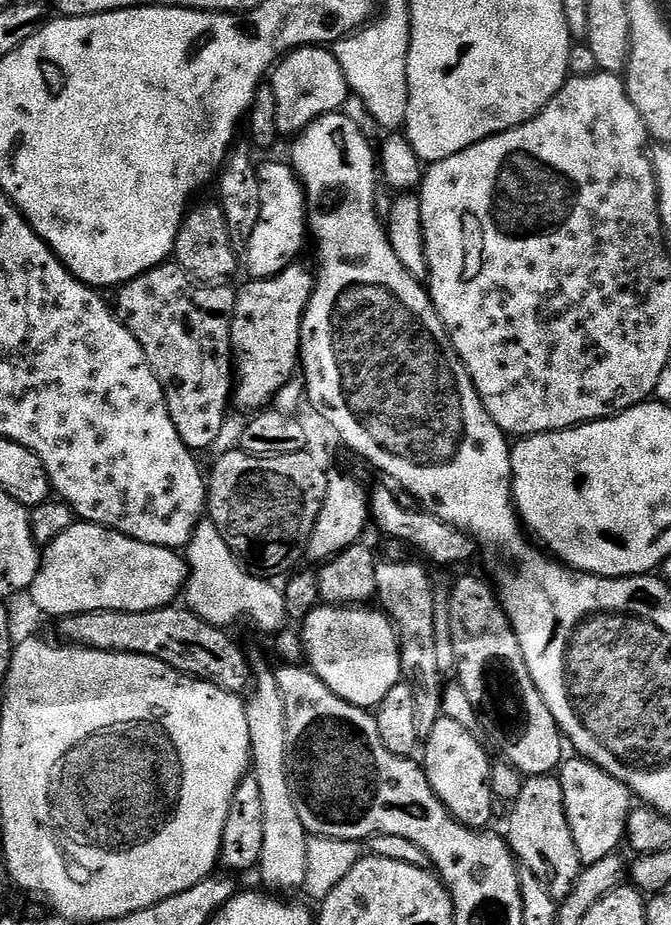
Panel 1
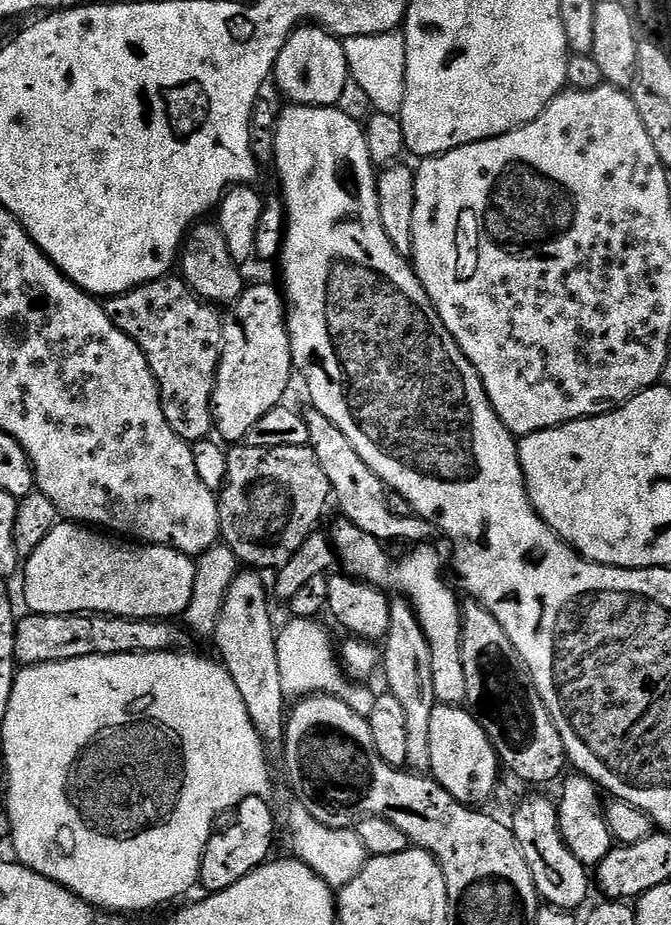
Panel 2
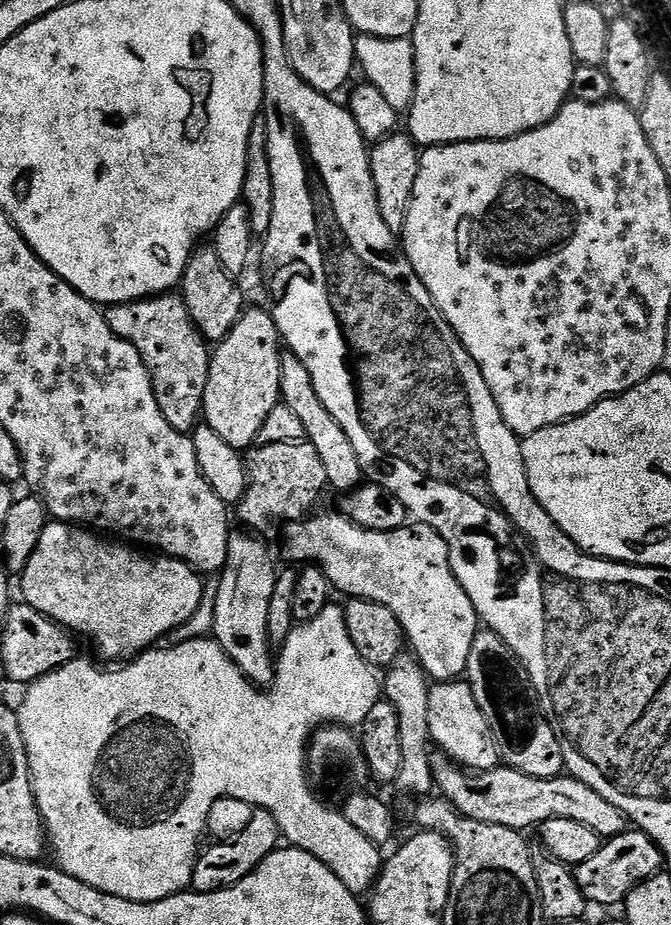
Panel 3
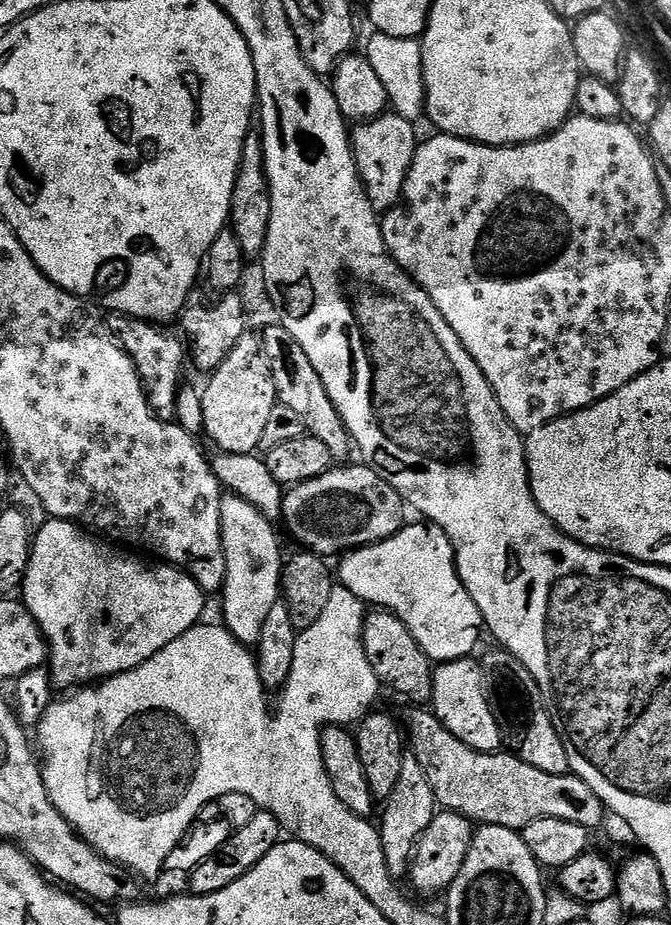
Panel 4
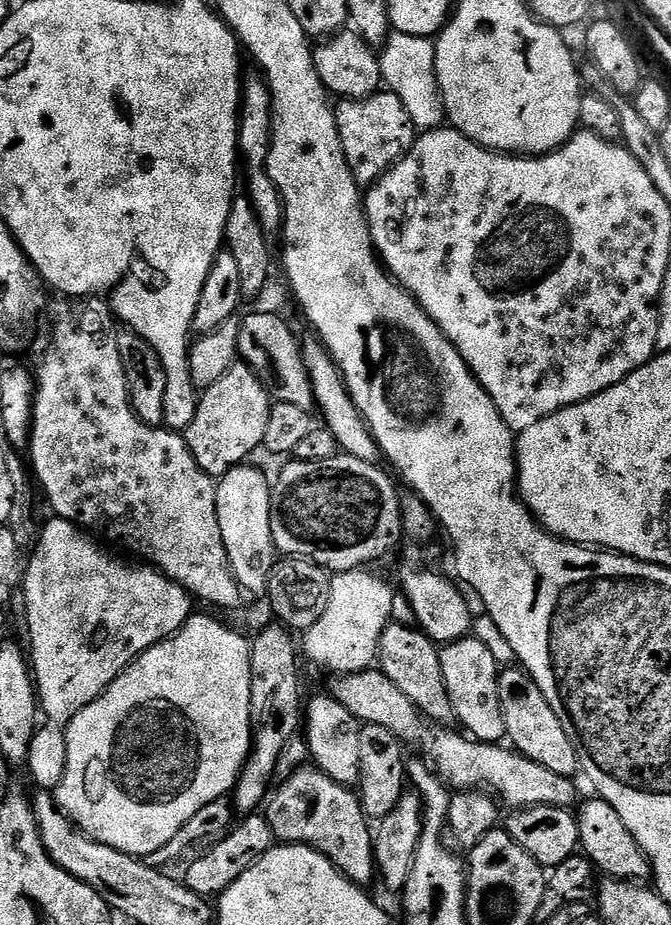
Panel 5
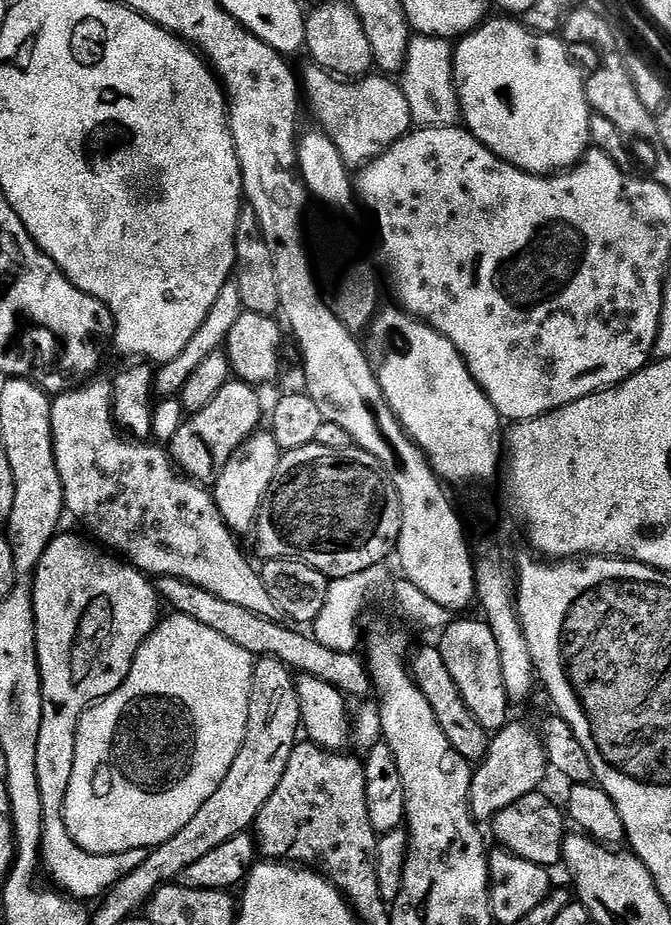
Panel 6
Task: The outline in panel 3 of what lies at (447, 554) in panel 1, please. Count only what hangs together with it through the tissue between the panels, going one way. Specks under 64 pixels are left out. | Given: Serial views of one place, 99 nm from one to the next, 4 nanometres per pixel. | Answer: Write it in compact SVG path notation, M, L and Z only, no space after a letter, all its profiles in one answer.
M285 351L280 357L280 398L283 404L290 406L294 414L306 426L307 443L318 450L318 458L322 458L322 466L326 466L328 488L337 488L340 494L347 494L362 483L362 469L358 462L358 454L354 454L354 446L350 438L346 438L346 430L338 426L334 414L322 406L318 398L318 390L314 390L310 370L306 370L304 363L294 353Z

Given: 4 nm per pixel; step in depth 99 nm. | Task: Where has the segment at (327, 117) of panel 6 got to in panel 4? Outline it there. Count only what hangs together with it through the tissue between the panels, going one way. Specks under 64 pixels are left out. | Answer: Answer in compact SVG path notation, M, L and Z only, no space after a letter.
M391 110L383 116L375 116L367 122L360 122L351 129L352 157L364 183L370 206L377 214L389 212L401 203L404 194L406 174L414 162L414 154L418 147L416 127L413 121L402 118Z

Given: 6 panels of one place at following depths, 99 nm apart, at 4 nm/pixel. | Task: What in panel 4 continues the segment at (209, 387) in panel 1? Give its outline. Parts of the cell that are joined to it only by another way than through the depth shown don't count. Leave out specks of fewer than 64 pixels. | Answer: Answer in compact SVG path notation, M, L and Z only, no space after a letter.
M112 314L109 317L107 331L134 362L140 384L144 387L144 394L148 399L148 409L160 420L175 421L176 398L182 387L180 379L184 376L184 364L186 368L186 348L181 337L163 332L160 329L163 327L150 320L135 320L133 316L119 314Z

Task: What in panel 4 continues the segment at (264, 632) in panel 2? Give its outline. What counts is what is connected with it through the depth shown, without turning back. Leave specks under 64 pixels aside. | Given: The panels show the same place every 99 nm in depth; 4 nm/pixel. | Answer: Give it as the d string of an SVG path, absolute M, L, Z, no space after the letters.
M225 495L220 502L220 537L226 562L224 575L223 627L234 639L245 646L255 646L262 634L266 614L281 599L280 540L276 537L273 521L267 520L241 496Z

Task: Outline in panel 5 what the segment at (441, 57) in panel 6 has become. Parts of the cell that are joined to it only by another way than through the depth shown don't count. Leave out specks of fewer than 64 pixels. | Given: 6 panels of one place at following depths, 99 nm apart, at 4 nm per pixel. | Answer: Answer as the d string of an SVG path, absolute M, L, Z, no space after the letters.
M393 31L379 53L380 75L387 91L402 98L406 114L418 130L431 130L445 123L444 103L436 77L436 46L427 36Z

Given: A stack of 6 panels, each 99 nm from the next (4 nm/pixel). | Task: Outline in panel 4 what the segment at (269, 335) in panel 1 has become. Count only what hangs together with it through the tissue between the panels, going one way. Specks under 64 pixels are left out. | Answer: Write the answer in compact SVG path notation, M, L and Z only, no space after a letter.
M245 334L226 354L226 362L207 377L208 385L202 388L203 435L208 435L220 452L246 456L260 448L262 433L270 410L278 403L270 366L260 353L260 341L255 335Z

